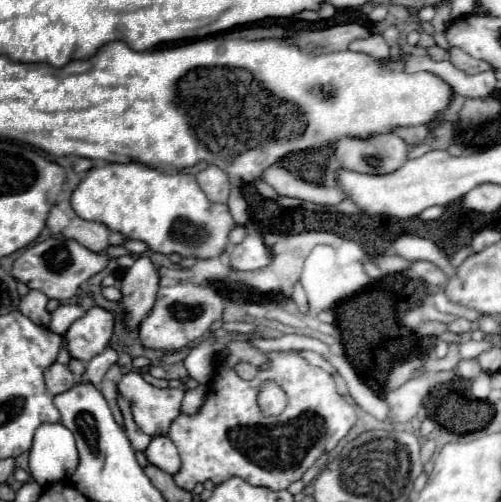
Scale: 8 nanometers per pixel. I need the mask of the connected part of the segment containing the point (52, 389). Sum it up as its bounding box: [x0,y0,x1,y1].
[45,363,75,395]

